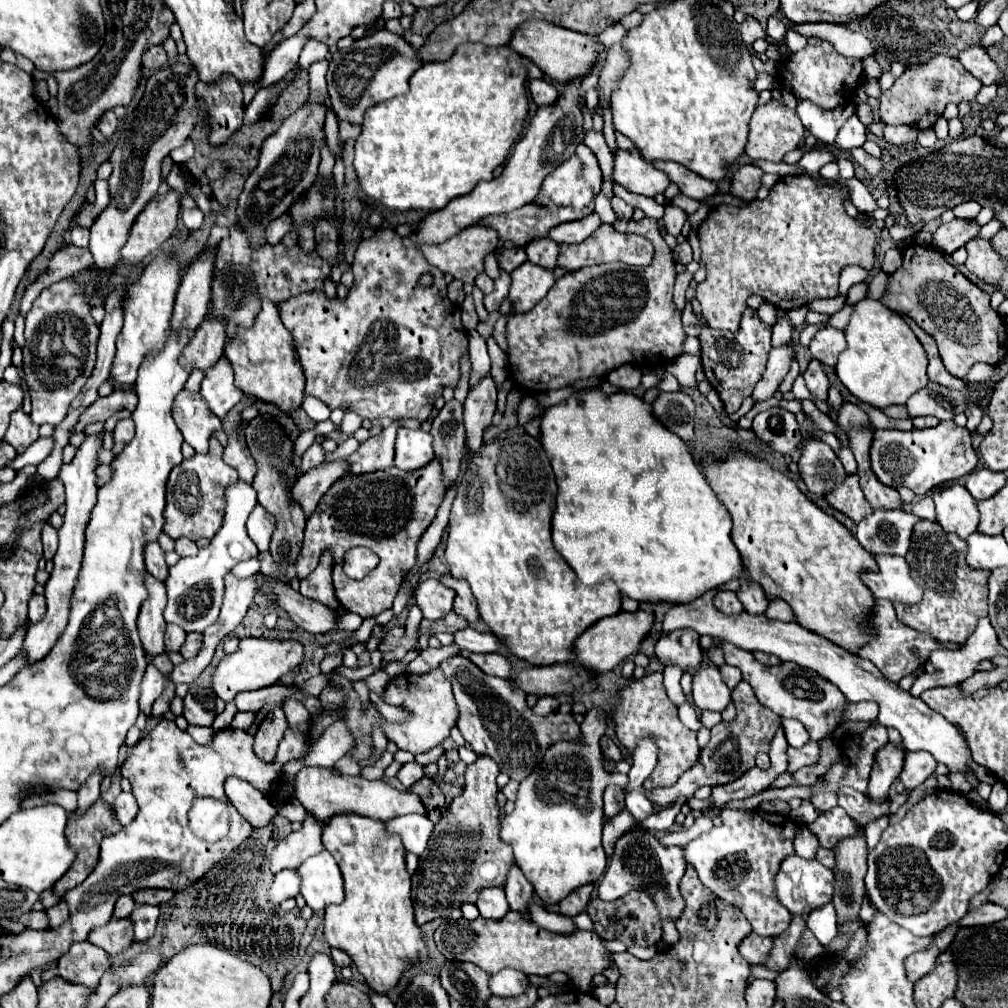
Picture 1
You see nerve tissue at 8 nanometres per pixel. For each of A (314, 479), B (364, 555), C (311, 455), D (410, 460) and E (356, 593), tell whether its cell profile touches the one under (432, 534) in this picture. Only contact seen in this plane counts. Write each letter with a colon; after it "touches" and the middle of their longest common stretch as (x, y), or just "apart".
A: apart
B: apart
C: apart
D: apart
E: touches (427, 527)

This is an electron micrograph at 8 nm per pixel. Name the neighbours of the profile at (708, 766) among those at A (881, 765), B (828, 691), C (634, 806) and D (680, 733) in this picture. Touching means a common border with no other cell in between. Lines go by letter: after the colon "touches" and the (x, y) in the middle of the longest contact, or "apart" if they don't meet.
A: apart
B: touches (759, 701)
C: touches (649, 799)
D: touches (679, 776)

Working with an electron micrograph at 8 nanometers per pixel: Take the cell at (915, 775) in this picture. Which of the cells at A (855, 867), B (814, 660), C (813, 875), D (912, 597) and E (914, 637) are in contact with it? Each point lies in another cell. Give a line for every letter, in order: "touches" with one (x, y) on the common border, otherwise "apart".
A: apart
B: touches (925, 751)
C: apart
D: apart
E: apart

